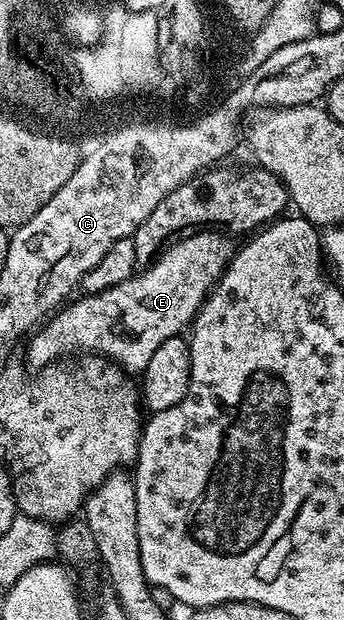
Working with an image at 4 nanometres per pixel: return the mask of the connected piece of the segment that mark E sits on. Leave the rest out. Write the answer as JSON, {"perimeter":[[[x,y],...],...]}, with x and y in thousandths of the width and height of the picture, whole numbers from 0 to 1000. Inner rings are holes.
{"perimeter":[[[628,373],[561,376],[552,382],[494,395],[442,427],[419,437],[390,439],[387,445],[358,456],[311,469],[247,473],[227,485],[203,484],[186,495],[169,497],[81,545],[87,550],[84,565],[73,569],[76,579],[99,589],[99,597],[116,598],[134,589],[189,579],[177,576],[195,574],[198,569],[224,569],[221,573],[250,569],[291,573],[349,589],[378,603],[407,603],[410,597],[427,592],[427,579],[451,573],[451,565],[459,563],[462,553],[474,553],[474,547],[523,544],[558,526],[561,513],[584,498],[584,490],[619,471],[622,463],[631,461],[631,452],[648,445],[666,431],[666,423],[677,419],[683,406],[677,389],[674,381]]]}

